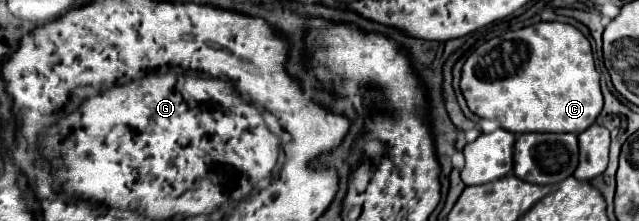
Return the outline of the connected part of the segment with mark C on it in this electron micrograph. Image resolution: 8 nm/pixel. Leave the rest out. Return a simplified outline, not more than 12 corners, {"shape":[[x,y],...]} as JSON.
{"shape":[[565,23],[485,41],[459,87],[516,135],[581,133],[603,107]]}

